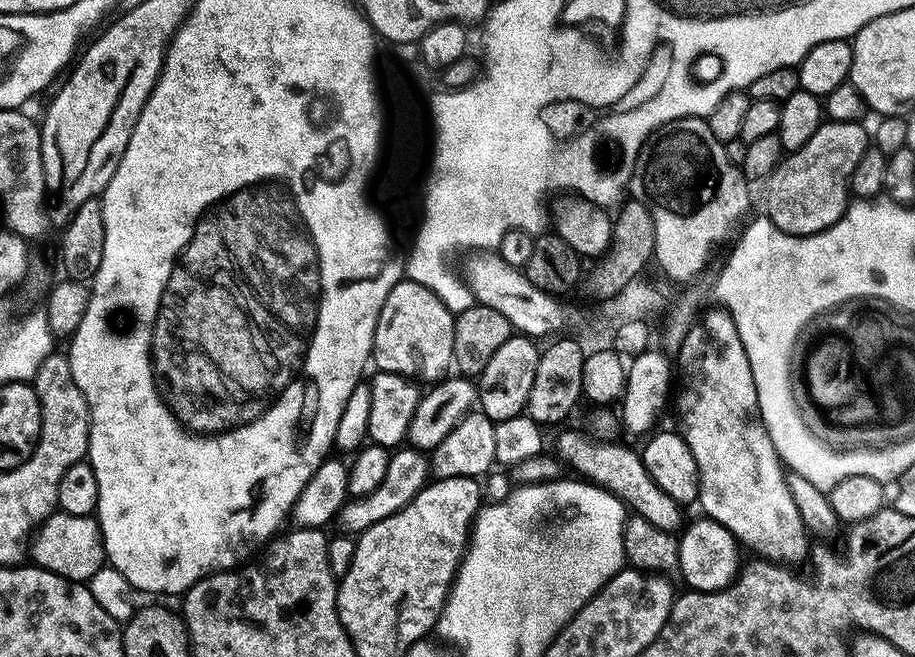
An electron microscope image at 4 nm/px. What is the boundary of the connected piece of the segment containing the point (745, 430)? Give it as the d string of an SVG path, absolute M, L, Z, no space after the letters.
M715 307L708 313L705 311L693 324L674 360L675 367L680 367L680 389L676 388L674 392L676 416L680 419L678 431L686 446L690 446L694 462L698 462L698 504L704 507L703 515L707 519L726 526L726 530L730 530L745 549L748 547L756 552L752 554L757 557L781 566L800 564L808 556L810 533L804 527L802 514L798 514L798 506L794 506L786 469L780 463L780 455L774 450L774 442L770 442L760 417L758 390L754 390L754 376L750 374L742 338L738 338L738 326L734 326L734 318L723 307Z

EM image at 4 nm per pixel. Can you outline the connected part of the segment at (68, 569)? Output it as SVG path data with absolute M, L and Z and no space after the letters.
M55 511L46 517L43 524L37 527L30 540L30 560L35 567L45 568L54 574L58 574L67 580L79 580L81 582L91 581L91 576L100 572L100 567L105 567L106 557L104 555L104 539L100 533L100 522L95 515L79 516L78 514L66 514Z

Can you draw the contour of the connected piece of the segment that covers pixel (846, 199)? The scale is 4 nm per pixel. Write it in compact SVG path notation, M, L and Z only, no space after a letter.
M828 120L821 122L818 130L798 150L787 153L781 159L778 167L773 170L763 185L764 188L764 208L766 219L774 222L778 230L782 230L791 236L813 236L838 222L842 214L850 203L849 180L854 174L854 168L858 166L859 159L870 147L870 132L865 125L860 122L838 122Z

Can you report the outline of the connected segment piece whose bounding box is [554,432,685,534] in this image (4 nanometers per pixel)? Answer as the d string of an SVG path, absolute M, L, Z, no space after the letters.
M564 432L557 438L554 452L565 465L573 464L576 467L577 477L595 484L597 488L606 488L613 492L624 503L625 509L646 518L646 522L654 522L658 530L679 533L685 523L685 509L676 504L674 498L670 498L670 494L662 491L654 482L654 478L650 478L643 455L637 449L635 452L632 448L608 443L612 442L599 442L594 438L592 441L583 440L576 432Z

